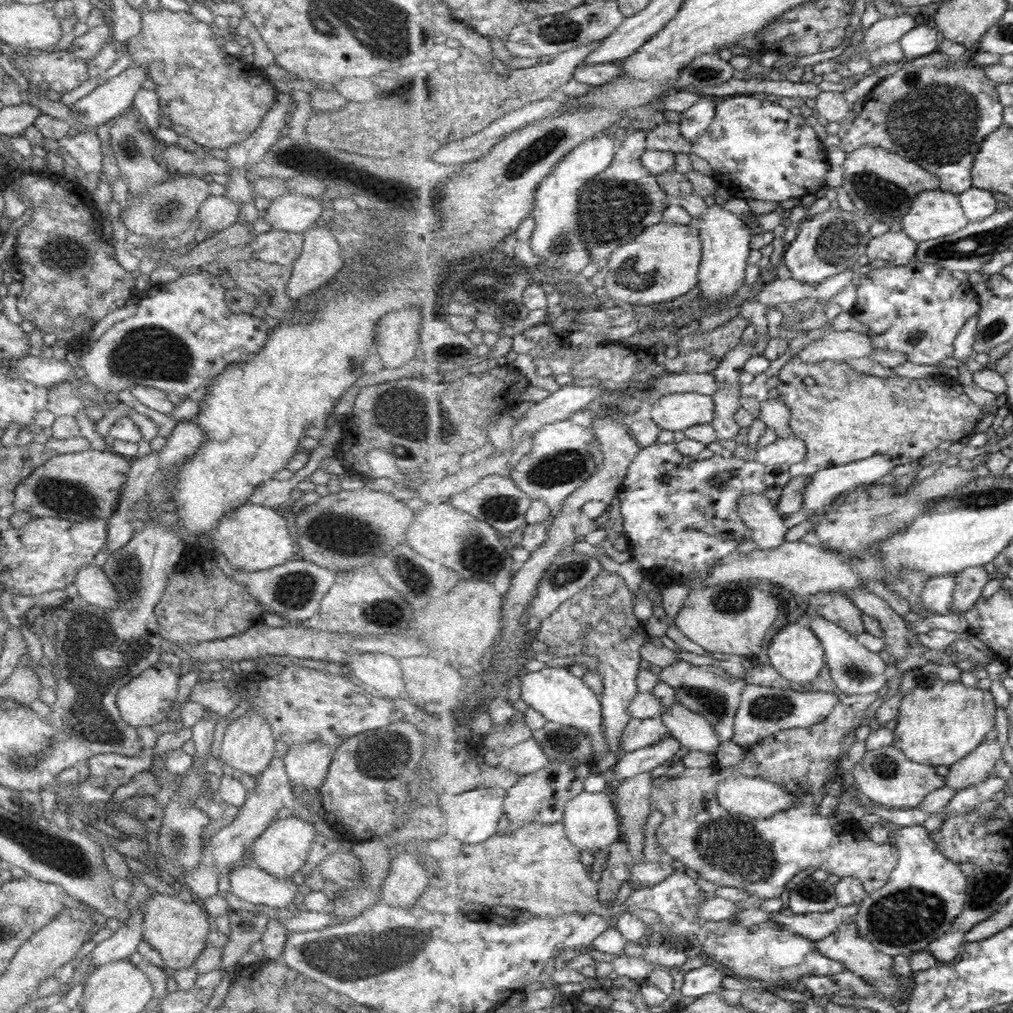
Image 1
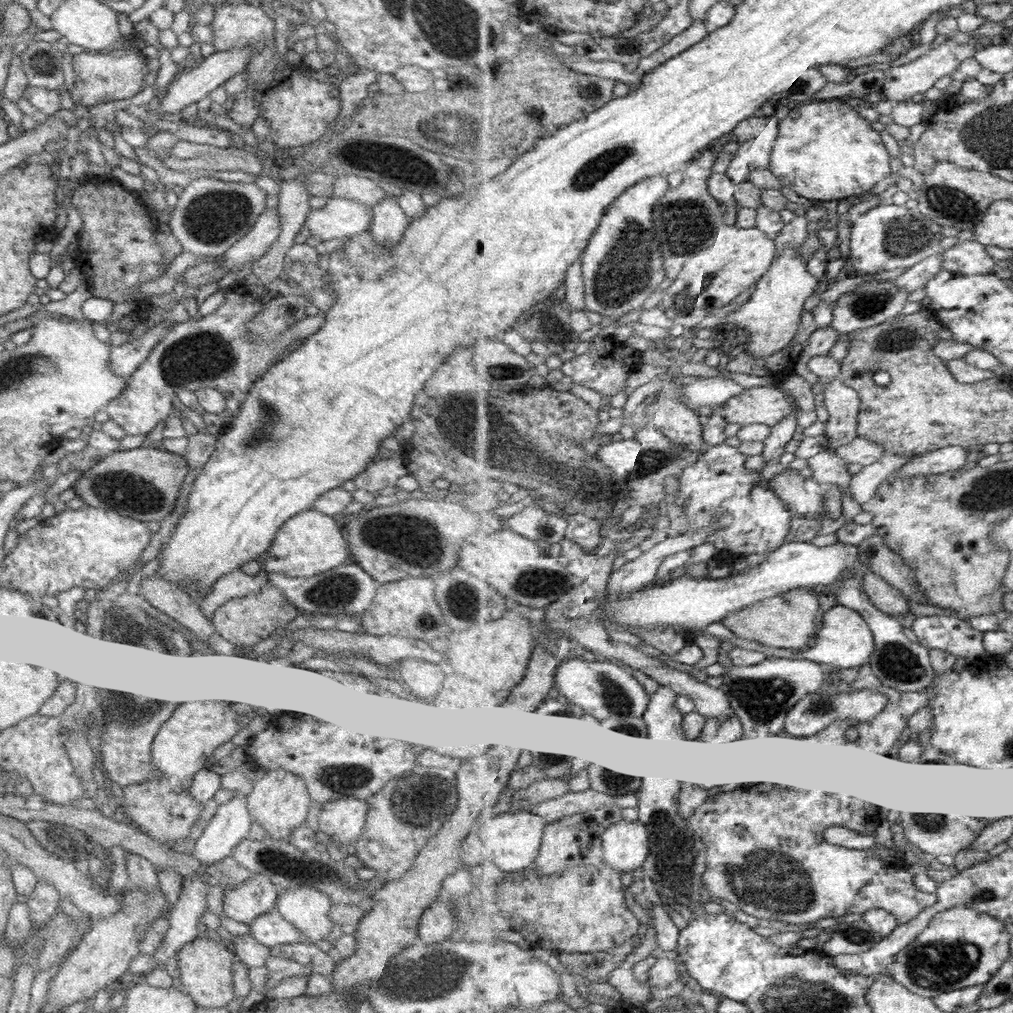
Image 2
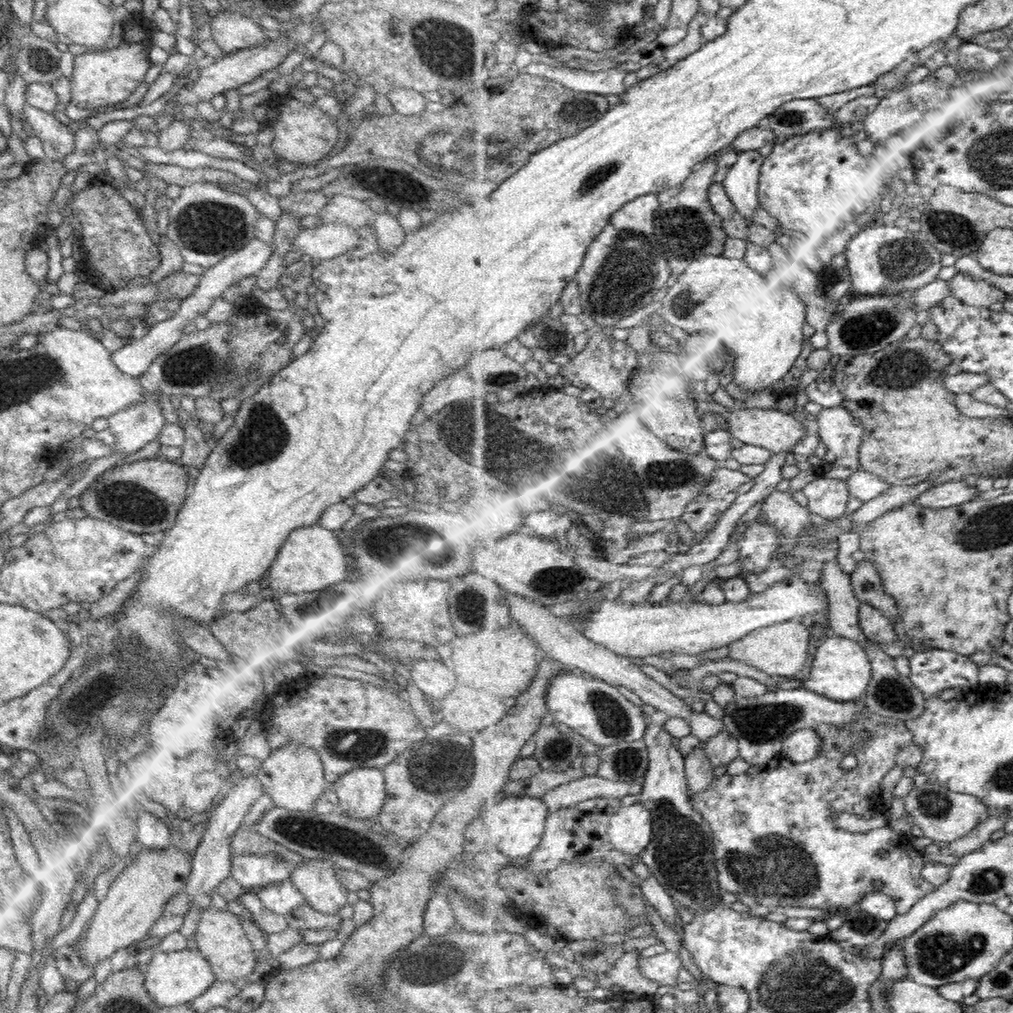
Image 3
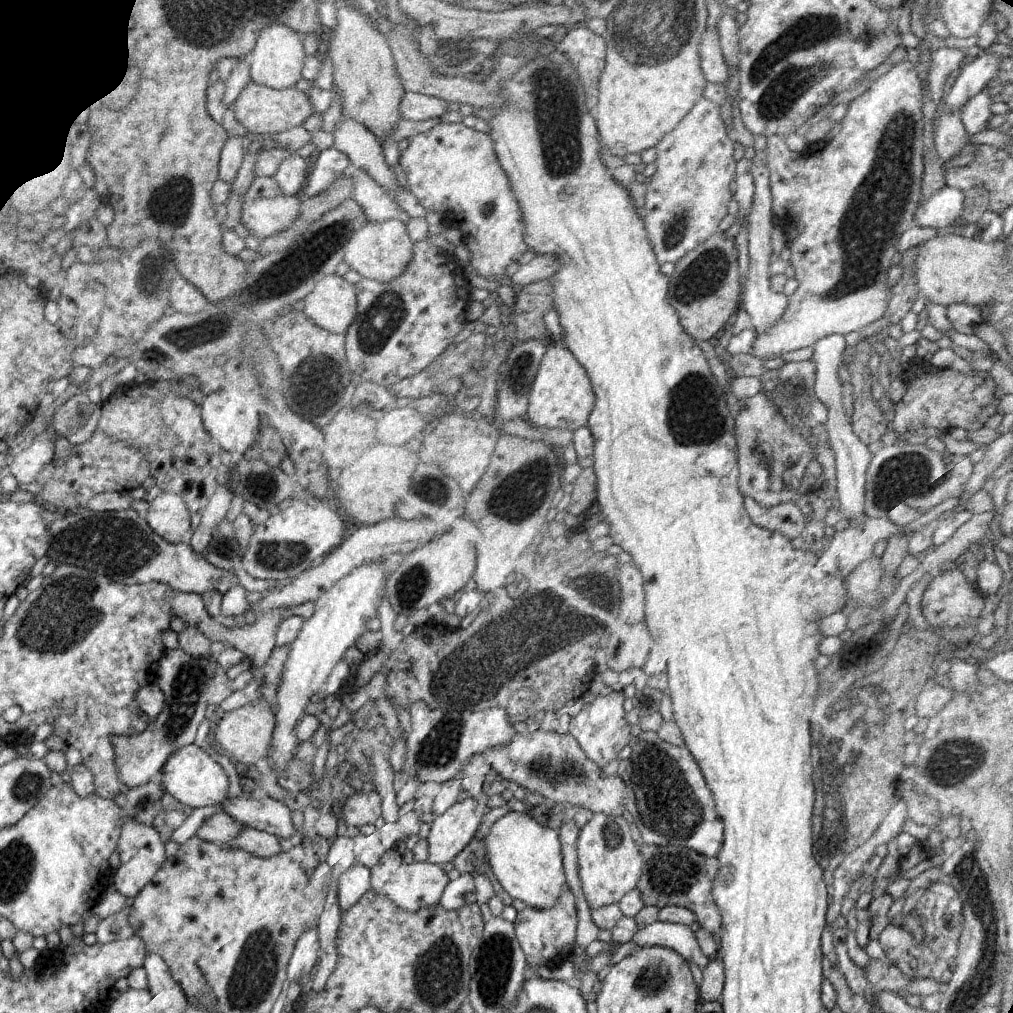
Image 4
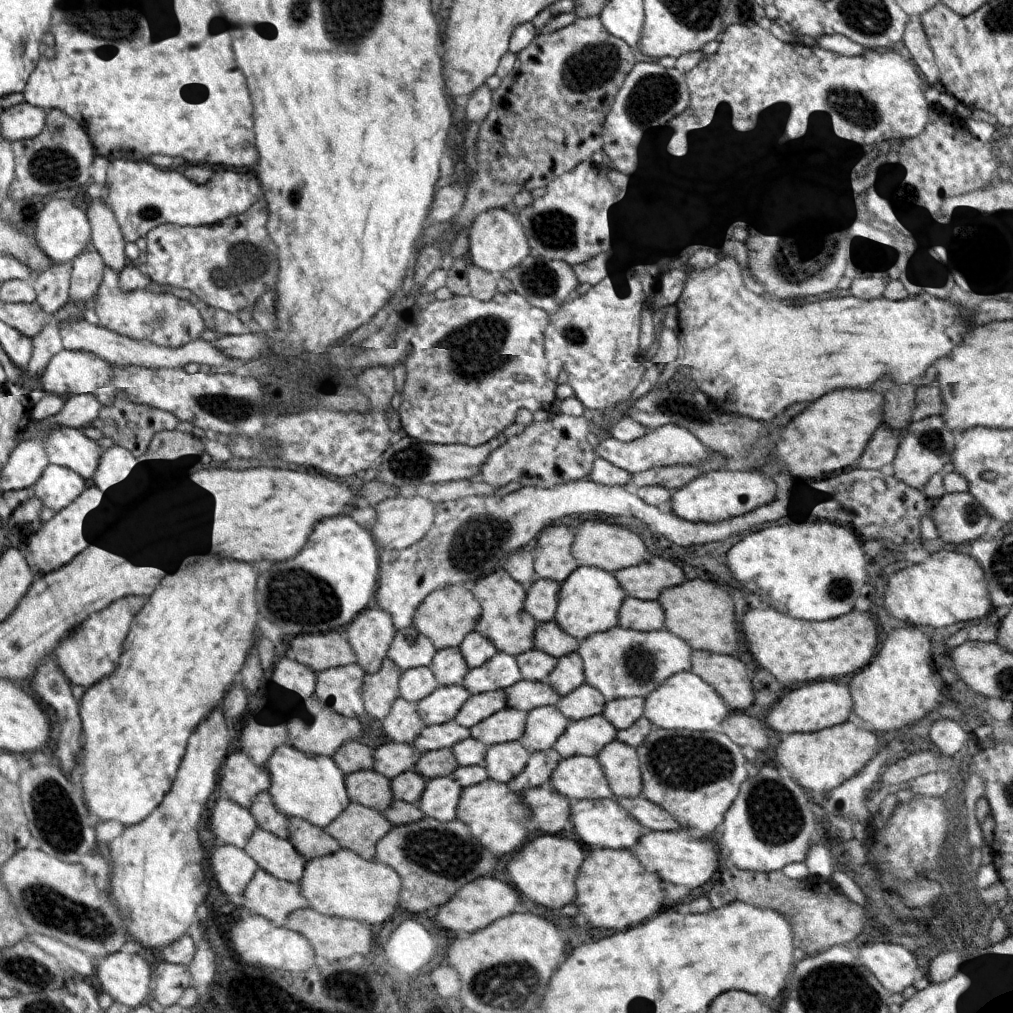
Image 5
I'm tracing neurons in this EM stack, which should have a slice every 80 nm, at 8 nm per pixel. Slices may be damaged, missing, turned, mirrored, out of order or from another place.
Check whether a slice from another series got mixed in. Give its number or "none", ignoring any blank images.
5

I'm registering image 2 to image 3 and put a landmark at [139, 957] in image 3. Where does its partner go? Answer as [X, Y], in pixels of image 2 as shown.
[126, 989]

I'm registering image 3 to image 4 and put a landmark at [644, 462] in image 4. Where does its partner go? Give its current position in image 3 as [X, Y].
[327, 456]

